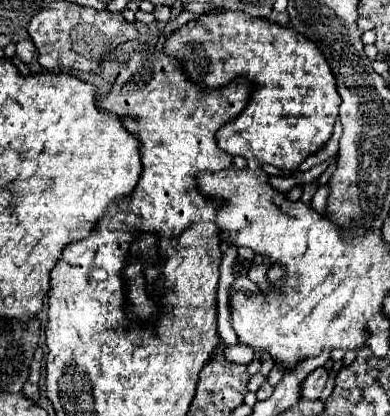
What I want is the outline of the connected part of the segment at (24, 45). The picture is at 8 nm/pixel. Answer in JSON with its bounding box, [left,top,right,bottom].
[17,40,35,64]

